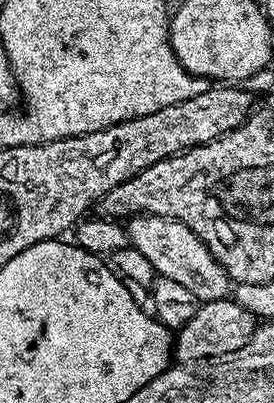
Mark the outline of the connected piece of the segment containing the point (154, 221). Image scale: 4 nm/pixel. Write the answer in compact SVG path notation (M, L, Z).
M141 213L139 217L127 218L126 228L131 248L142 251L142 255L146 255L150 267L154 267L157 275L166 279L174 279L174 283L186 287L186 291L190 291L190 295L194 295L201 303L209 300L210 254L206 243L202 243L202 239L198 239L198 235L194 231L190 231L190 227L186 227L186 223L162 215Z

